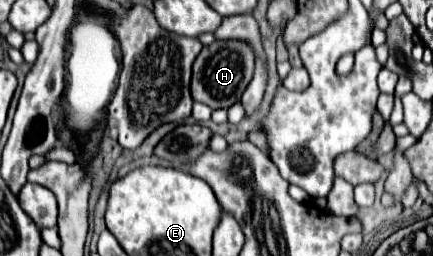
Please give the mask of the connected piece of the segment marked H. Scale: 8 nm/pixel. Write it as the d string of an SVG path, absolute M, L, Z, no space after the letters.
M215 41L209 47L203 47L199 57L193 63L191 77L191 95L193 101L205 103L211 109L229 109L237 101L241 101L243 91L253 79L253 51L245 47L241 41Z

